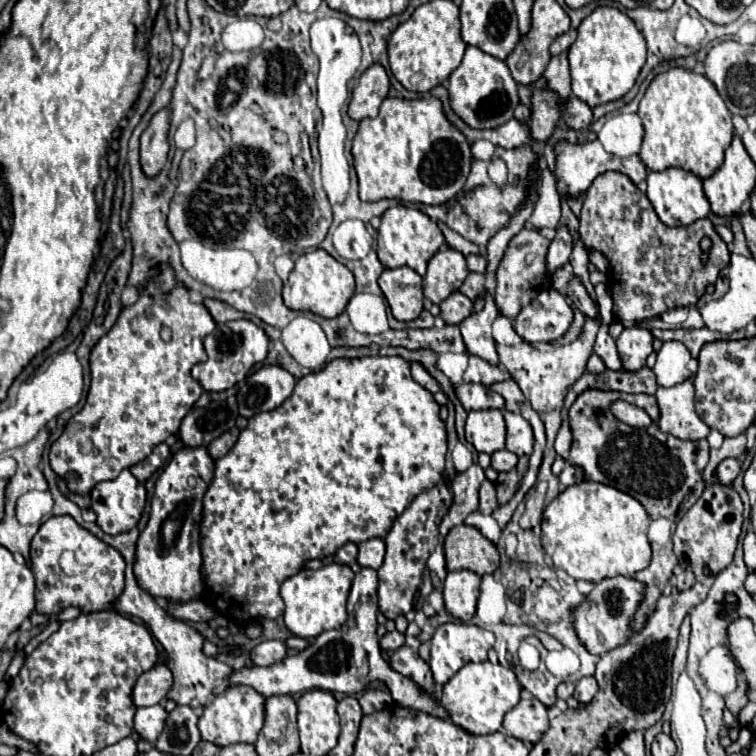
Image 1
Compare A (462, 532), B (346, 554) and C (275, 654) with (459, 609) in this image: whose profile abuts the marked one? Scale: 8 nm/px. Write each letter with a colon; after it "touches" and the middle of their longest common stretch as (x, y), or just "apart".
A: touches (465, 569)
B: apart
C: apart

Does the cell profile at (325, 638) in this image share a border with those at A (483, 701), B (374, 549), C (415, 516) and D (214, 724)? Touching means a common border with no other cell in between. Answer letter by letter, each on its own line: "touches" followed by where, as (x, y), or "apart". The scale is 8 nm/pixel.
A: touches (443, 707)
B: touches (370, 567)
C: touches (378, 584)
D: touches (251, 687)

